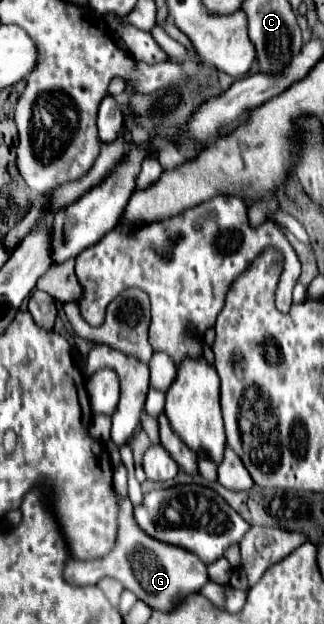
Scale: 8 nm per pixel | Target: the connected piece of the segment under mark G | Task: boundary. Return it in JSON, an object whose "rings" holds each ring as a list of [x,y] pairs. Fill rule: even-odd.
{"rings":[[[120,462],[118,470],[114,472],[114,486],[116,492],[120,494],[118,506],[120,506],[120,534],[118,534],[118,544],[114,546],[114,552],[110,556],[104,556],[102,560],[68,560],[64,566],[64,580],[72,586],[86,586],[86,584],[96,584],[102,576],[114,576],[124,584],[124,588],[132,590],[140,600],[150,604],[152,608],[172,608],[190,592],[198,592],[204,582],[206,582],[206,564],[192,552],[172,546],[166,542],[160,542],[138,526],[134,520],[134,506],[128,500],[126,492],[126,480],[128,480],[127,470]]]}

